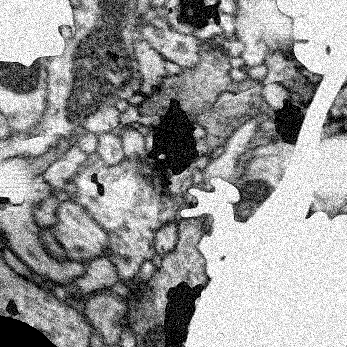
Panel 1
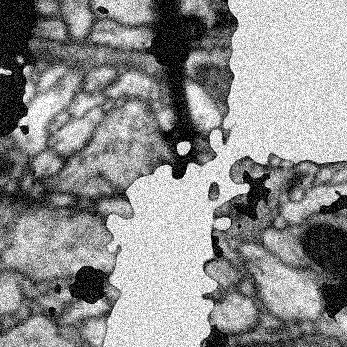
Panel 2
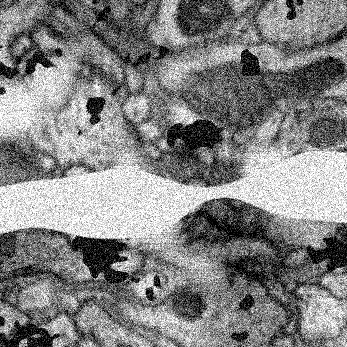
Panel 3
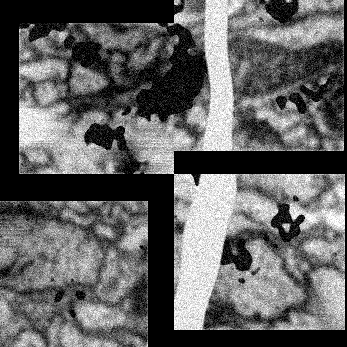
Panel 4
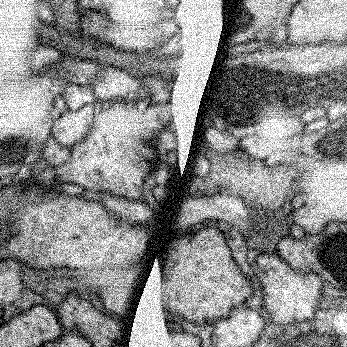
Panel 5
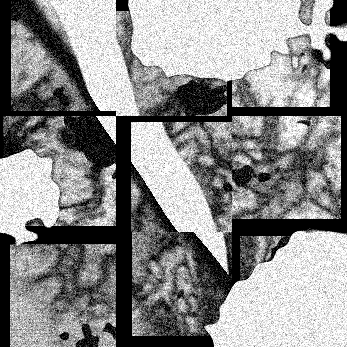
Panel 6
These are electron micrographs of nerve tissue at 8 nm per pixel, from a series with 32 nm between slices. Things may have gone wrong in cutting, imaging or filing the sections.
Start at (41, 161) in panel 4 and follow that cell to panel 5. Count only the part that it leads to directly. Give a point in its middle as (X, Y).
(58, 156)

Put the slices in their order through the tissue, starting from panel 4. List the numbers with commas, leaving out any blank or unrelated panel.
4, 6, 5, 2, 3, 1

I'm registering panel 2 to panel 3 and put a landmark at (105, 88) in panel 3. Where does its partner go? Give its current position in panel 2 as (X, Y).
(139, 104)

